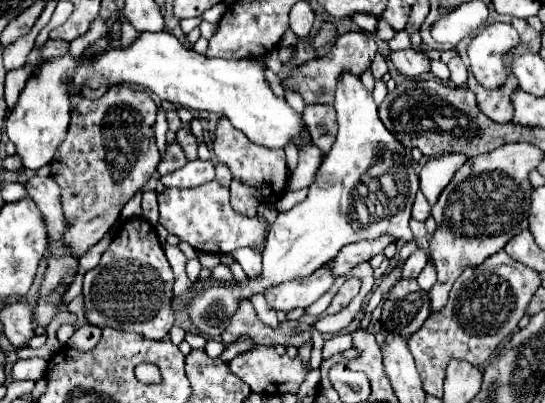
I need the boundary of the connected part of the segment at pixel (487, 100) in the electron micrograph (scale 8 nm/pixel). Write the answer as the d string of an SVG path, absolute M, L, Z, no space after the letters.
M469 71L466 87L474 91L478 109L486 117L490 117L492 121L498 121L498 123L512 121L512 99L510 97L512 97L512 89L518 89L518 81L512 73L508 75L508 81L504 87L490 91L490 89L484 89L482 85L478 85L478 81Z

